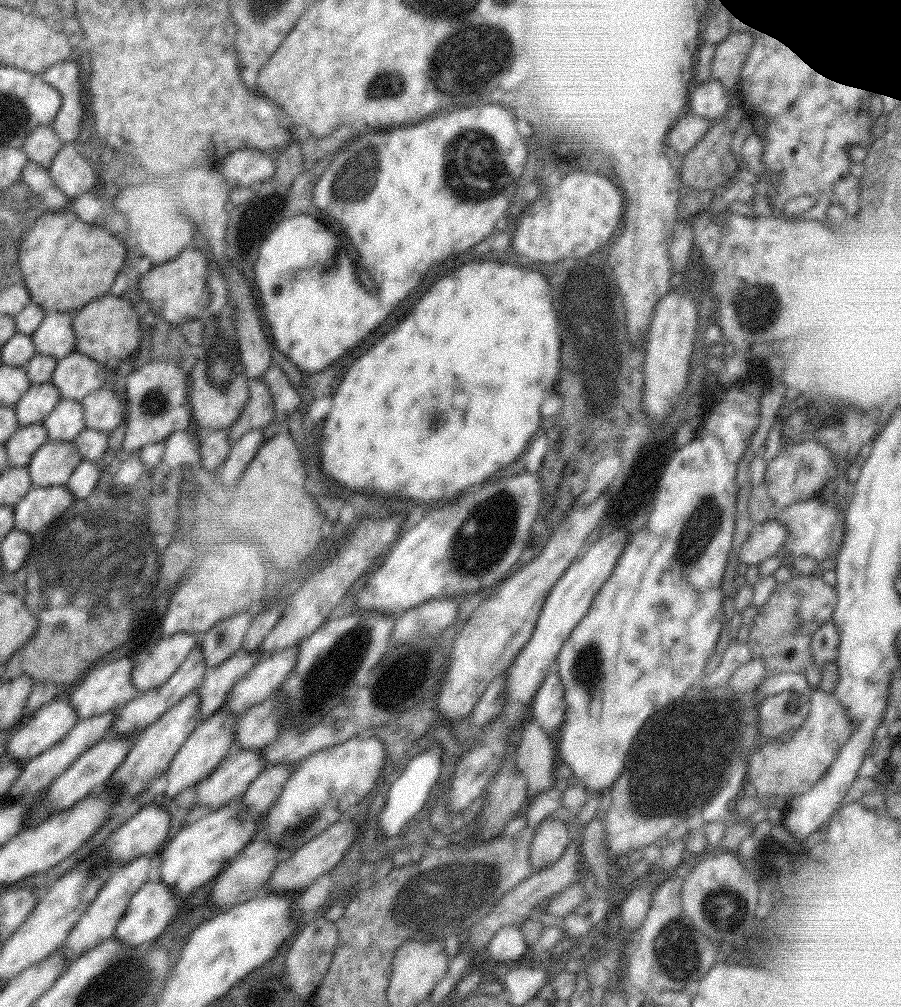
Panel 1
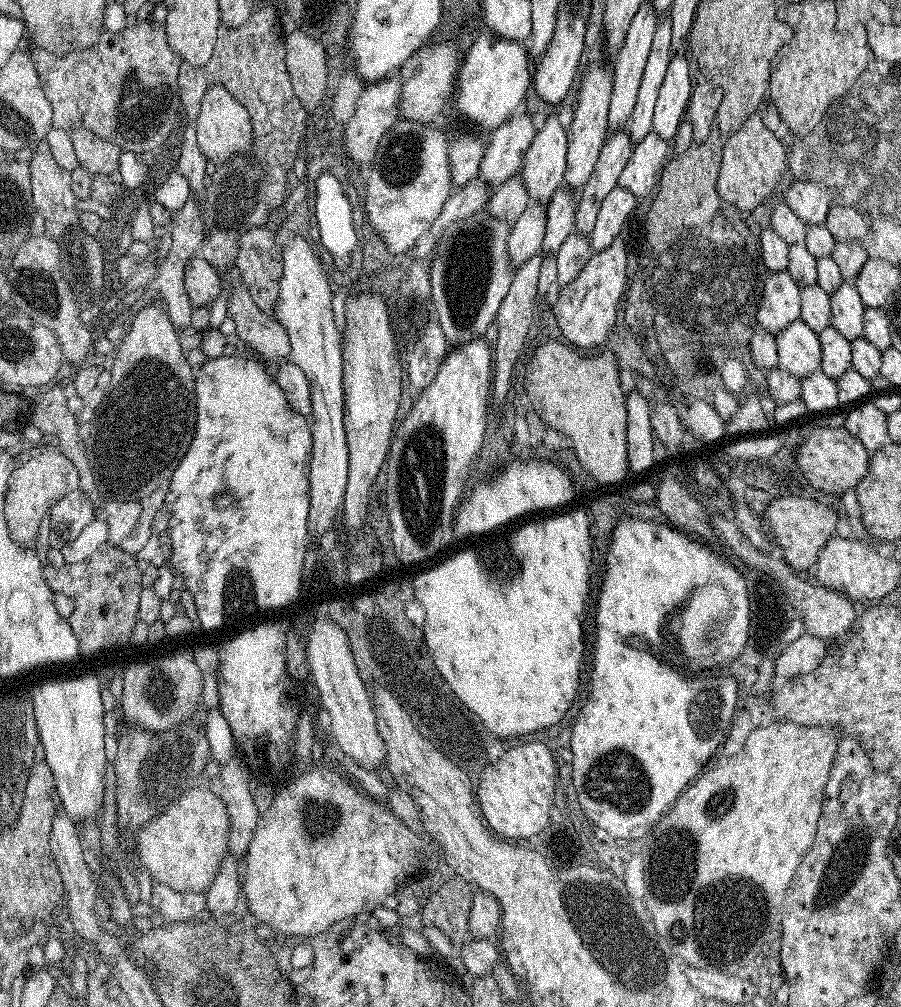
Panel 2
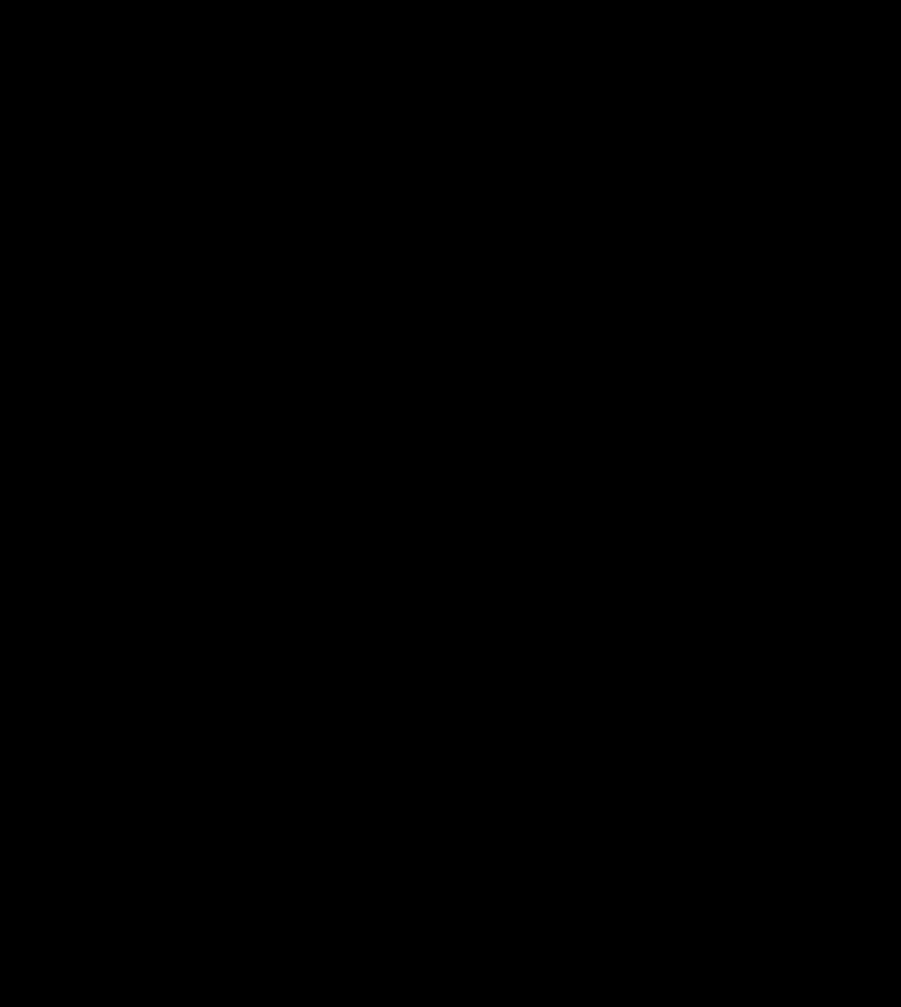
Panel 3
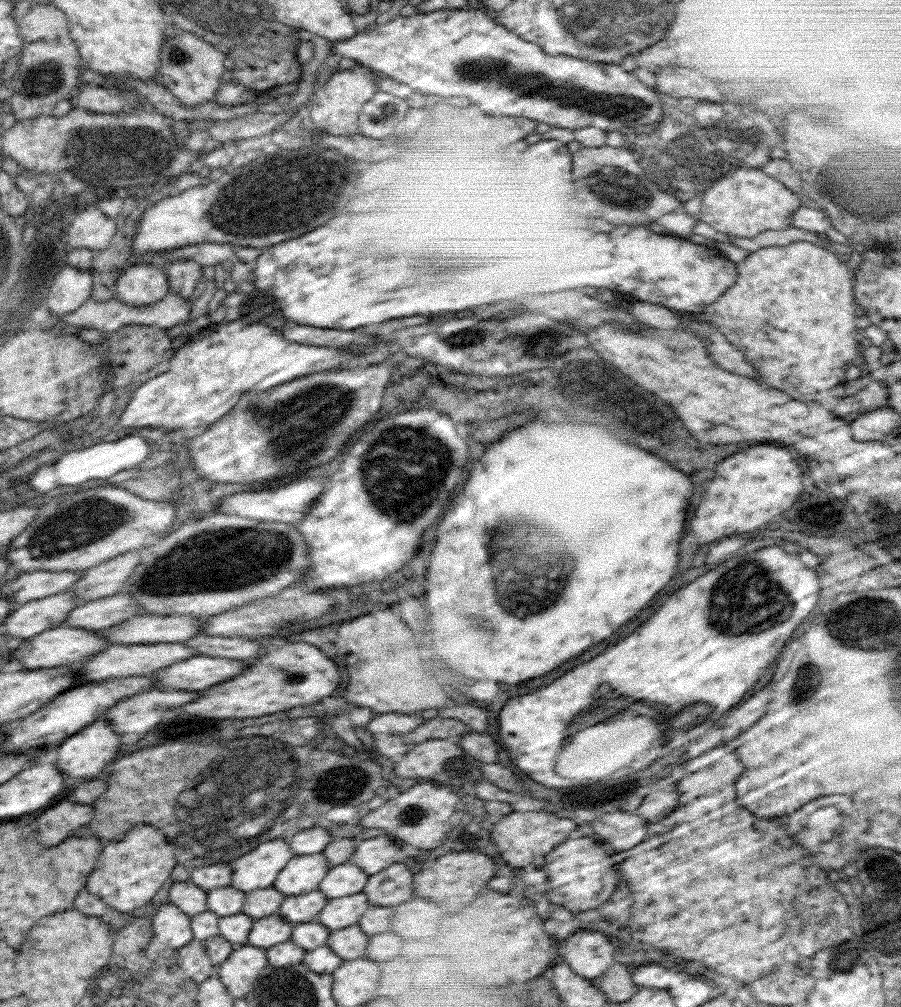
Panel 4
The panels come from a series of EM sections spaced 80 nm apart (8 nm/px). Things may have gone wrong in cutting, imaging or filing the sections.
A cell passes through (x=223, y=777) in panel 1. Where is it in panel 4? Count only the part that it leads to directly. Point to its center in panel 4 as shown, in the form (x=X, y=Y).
(x=37, y=616)

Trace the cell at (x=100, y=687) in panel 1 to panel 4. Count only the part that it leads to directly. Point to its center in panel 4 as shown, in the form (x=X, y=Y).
(x=82, y=755)

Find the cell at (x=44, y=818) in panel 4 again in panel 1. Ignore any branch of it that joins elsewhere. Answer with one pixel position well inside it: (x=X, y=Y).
(x=4, y=706)

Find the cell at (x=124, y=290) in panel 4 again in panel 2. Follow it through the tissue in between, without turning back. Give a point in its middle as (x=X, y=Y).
(x=203, y=286)

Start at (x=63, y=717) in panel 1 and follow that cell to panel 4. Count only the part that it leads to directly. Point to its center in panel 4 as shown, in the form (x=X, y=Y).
(x=30, y=790)

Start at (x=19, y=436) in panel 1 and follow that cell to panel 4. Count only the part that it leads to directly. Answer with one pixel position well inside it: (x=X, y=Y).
(x=301, y=909)

